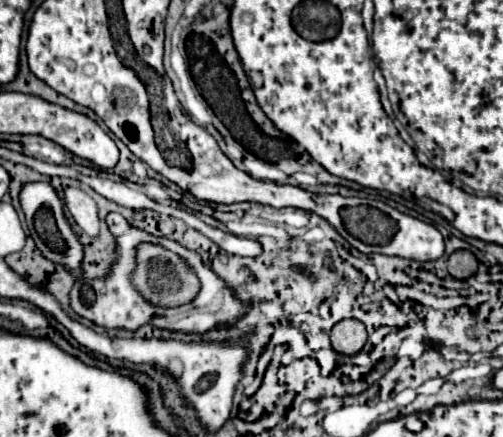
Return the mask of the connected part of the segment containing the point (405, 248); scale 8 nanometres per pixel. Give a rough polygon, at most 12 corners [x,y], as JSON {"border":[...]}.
{"border":[[381,207],[397,233],[385,245],[363,243],[363,253],[415,261],[443,257],[443,235],[429,223]]}

